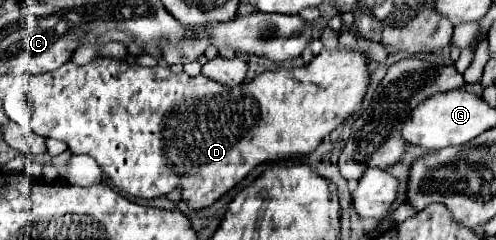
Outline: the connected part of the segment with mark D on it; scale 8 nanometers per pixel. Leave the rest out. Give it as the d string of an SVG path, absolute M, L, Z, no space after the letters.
M323 49L313 61L305 67L293 67L293 69L277 69L277 71L265 71L257 75L251 81L245 81L237 87L221 87L221 83L213 83L213 79L205 79L203 73L191 77L185 71L183 73L173 73L169 67L141 67L141 65L129 65L125 61L117 61L111 57L97 57L91 63L79 67L71 61L63 63L59 69L51 73L41 73L41 75L31 75L29 79L29 91L31 91L31 127L37 135L41 137L53 137L59 141L65 141L71 153L85 153L91 155L99 167L105 171L105 175L113 181L113 185L129 195L143 197L143 199L155 199L171 193L173 189L181 191L181 199L187 203L189 209L199 211L209 205L213 205L217 199L221 199L227 191L231 191L235 185L239 185L257 165L267 163L267 161L279 161L279 159L291 159L291 157L301 157L309 155L317 149L317 145L343 121L347 121L363 101L363 95L369 85L369 67L367 67L367 57L349 51L349 49Z

